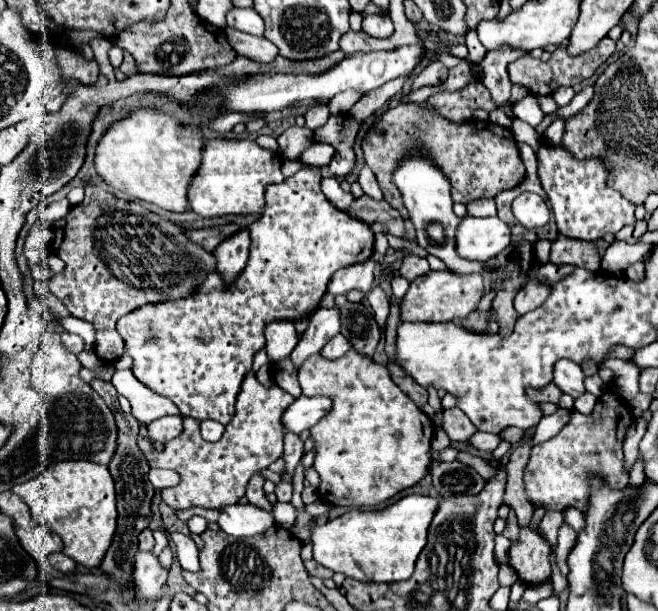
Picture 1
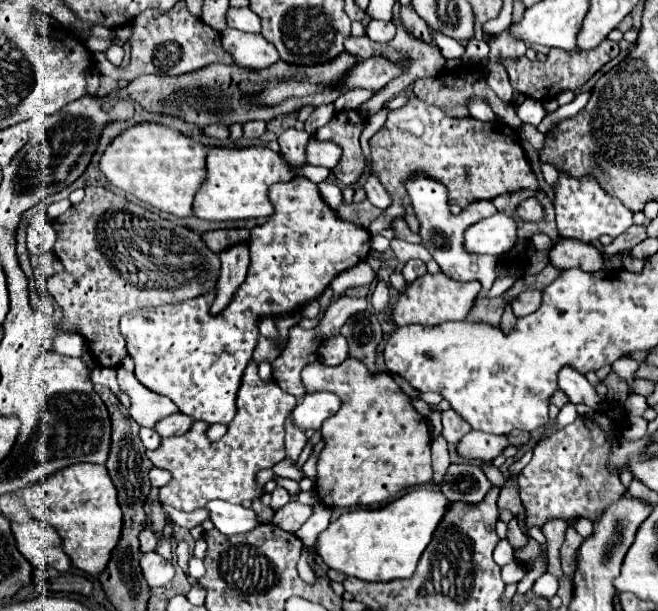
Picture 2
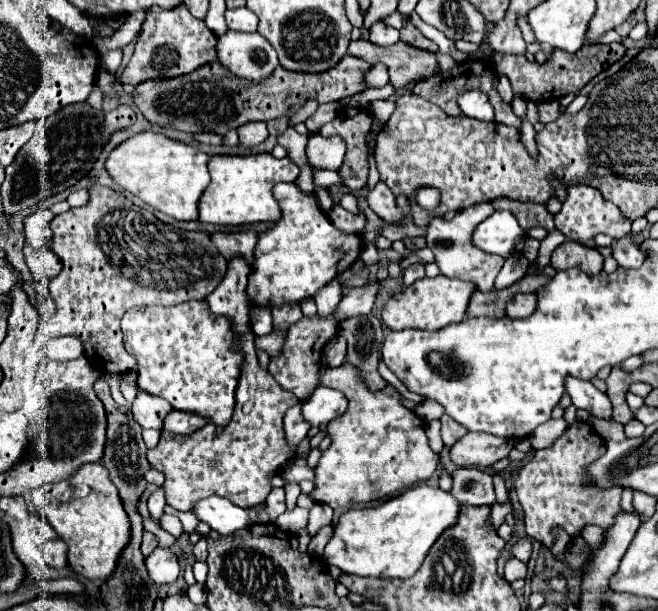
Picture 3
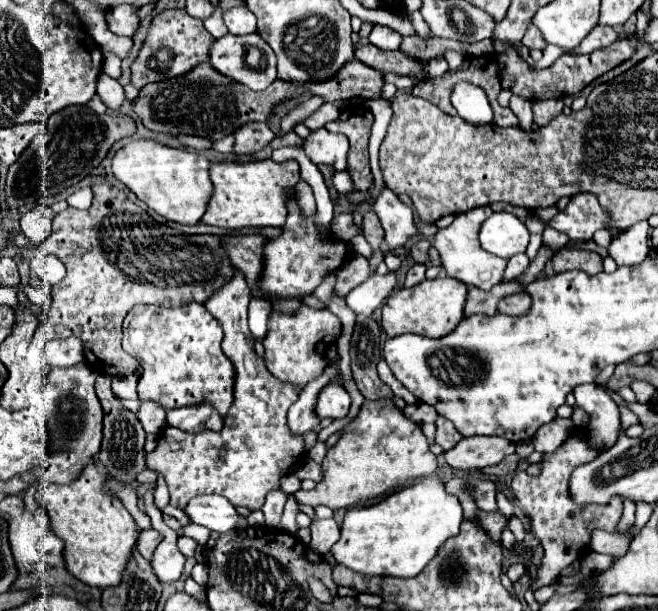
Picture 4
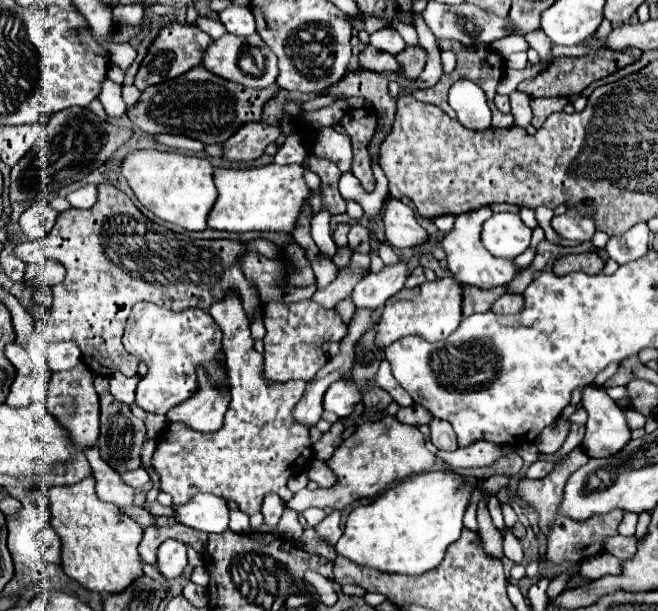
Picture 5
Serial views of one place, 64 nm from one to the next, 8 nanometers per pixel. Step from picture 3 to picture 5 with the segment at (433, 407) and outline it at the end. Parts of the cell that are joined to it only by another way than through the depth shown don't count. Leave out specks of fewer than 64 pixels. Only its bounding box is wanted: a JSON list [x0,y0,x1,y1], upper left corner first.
[396,406,432,426]

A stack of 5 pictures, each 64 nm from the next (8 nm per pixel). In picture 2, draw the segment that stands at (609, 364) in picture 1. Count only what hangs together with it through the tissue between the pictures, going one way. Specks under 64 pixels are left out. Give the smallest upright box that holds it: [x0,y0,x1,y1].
[612,358,638,384]

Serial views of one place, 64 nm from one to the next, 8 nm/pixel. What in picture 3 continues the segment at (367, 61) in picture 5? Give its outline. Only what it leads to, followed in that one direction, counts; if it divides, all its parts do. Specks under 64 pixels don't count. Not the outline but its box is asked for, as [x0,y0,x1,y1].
[350,40,438,88]

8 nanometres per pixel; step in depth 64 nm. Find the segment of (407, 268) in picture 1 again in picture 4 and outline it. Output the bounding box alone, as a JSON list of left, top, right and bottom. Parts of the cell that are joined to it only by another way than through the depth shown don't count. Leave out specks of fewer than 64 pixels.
[404,264,426,288]

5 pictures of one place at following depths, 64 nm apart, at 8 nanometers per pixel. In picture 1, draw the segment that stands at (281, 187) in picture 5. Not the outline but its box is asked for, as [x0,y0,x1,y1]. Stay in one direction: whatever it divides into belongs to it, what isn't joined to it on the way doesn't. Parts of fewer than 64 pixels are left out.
[188,140,282,218]

